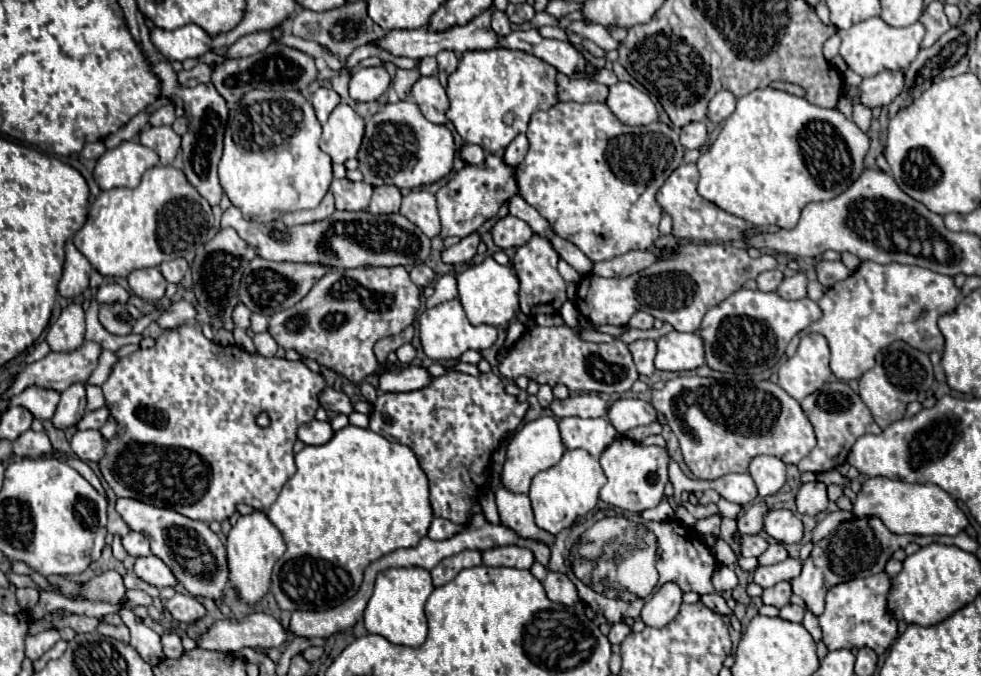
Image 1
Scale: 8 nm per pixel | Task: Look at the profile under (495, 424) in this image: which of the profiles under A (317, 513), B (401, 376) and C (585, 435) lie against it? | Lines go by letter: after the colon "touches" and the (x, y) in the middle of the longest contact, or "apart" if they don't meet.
A: touches (416, 458)
B: touches (407, 390)
C: apart

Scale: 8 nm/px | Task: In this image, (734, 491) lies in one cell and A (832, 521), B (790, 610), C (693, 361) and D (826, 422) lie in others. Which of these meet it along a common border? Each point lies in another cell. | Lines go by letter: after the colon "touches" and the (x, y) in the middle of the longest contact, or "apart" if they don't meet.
A: apart
B: apart
C: apart
D: apart

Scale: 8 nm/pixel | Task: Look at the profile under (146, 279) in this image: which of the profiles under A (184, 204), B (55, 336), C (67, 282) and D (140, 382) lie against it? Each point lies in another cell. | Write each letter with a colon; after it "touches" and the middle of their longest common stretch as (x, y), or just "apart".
A: touches (142, 268)
B: apart
C: apart
D: apart

